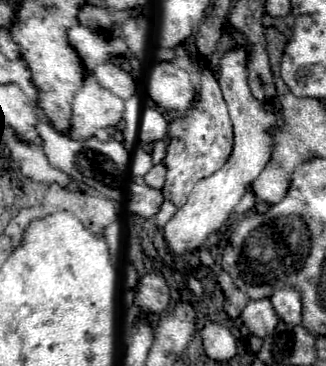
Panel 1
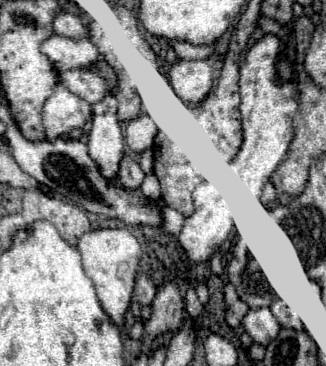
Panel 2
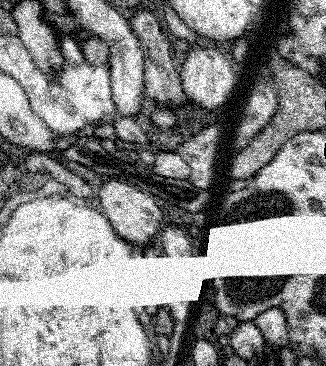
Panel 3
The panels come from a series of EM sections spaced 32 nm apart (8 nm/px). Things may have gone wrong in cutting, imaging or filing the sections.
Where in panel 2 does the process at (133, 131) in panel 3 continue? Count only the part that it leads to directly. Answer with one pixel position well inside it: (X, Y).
(131, 176)

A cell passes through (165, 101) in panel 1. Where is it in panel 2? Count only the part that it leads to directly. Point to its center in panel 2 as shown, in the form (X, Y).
(191, 81)

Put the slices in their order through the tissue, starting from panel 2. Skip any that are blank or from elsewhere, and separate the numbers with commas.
2, 1, 3

